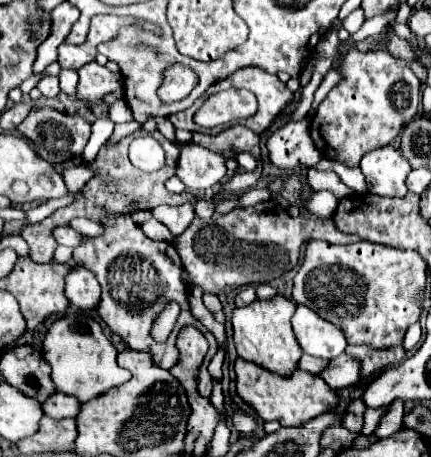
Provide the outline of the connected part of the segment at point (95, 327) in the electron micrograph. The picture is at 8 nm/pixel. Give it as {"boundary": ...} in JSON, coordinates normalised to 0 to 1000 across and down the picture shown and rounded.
{"boundary":[[[158,687],[130,700],[102,740],[97,766],[102,783],[121,801],[121,836],[130,840],[130,853],[167,862],[186,880],[204,880],[246,853],[297,836],[302,827],[302,814],[274,801],[274,766],[246,740],[237,713],[200,687]]]}

